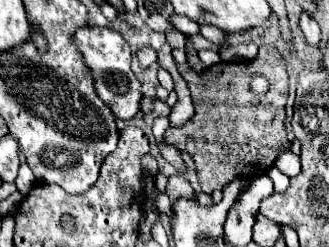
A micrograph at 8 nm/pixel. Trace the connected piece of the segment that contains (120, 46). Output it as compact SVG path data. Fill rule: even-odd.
M87 24L83 28L77 28L77 32L73 36L73 44L83 54L85 66L89 68L89 72L93 76L93 86L95 86L97 96L111 108L111 112L117 118L123 118L123 120L133 118L137 114L139 102L141 102L141 84L135 78L135 74L131 72L131 50L129 50L129 44L125 42L125 38L111 28Z

